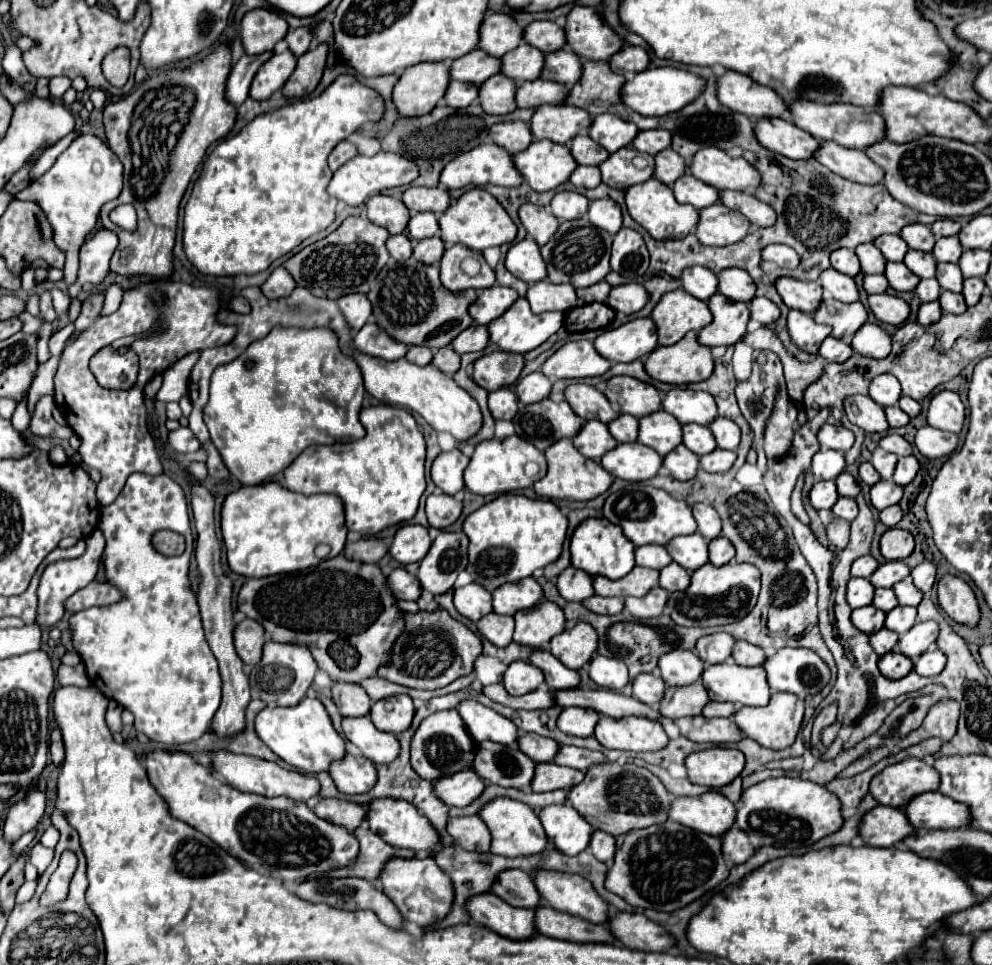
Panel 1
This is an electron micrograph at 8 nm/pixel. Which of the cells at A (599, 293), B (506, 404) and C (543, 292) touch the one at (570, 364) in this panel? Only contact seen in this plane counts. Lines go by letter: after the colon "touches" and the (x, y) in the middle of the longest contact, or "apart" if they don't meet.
A: apart
B: apart
C: apart

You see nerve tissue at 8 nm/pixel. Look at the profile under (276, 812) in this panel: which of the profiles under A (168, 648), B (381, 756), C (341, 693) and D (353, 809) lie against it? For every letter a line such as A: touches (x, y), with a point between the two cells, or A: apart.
A: touches (165, 746)
B: apart
C: apart
D: touches (330, 821)

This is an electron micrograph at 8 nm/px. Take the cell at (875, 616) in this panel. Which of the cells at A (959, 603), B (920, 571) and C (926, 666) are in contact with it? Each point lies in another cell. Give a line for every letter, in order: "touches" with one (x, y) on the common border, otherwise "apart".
A: apart
B: apart
C: apart

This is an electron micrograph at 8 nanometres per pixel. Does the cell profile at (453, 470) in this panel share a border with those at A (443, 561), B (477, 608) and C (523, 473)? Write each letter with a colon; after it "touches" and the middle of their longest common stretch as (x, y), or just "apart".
A: apart
B: apart
C: touches (463, 473)

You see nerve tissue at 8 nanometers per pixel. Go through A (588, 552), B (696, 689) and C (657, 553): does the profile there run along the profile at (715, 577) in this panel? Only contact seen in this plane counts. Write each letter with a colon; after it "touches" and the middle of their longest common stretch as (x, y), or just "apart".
A: apart
B: apart
C: apart

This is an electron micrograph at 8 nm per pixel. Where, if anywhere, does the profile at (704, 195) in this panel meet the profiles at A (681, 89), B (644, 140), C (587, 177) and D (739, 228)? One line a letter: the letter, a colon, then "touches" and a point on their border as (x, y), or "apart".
A: apart
B: apart
C: apart
D: touches (709, 205)

